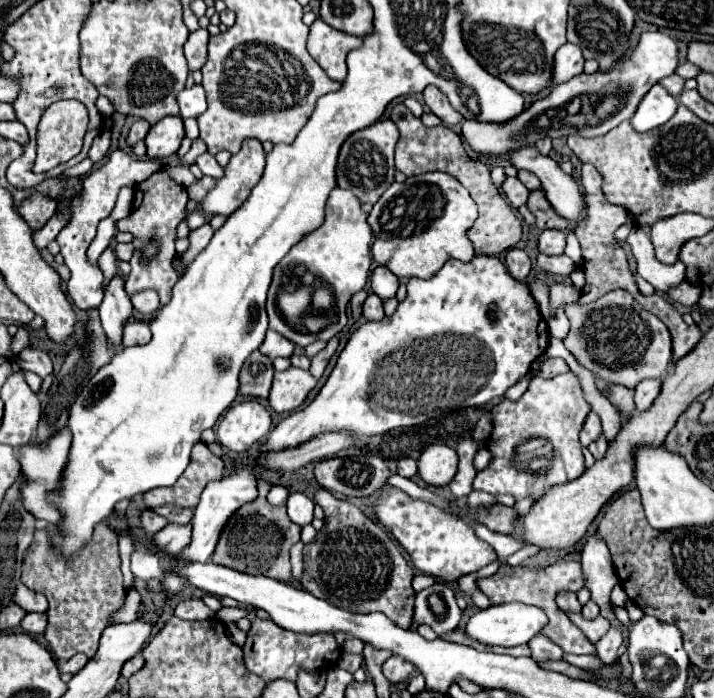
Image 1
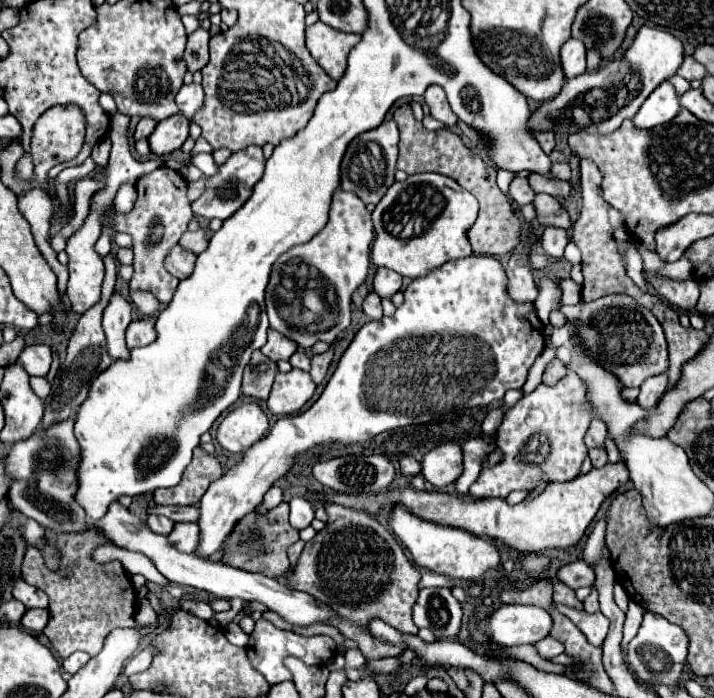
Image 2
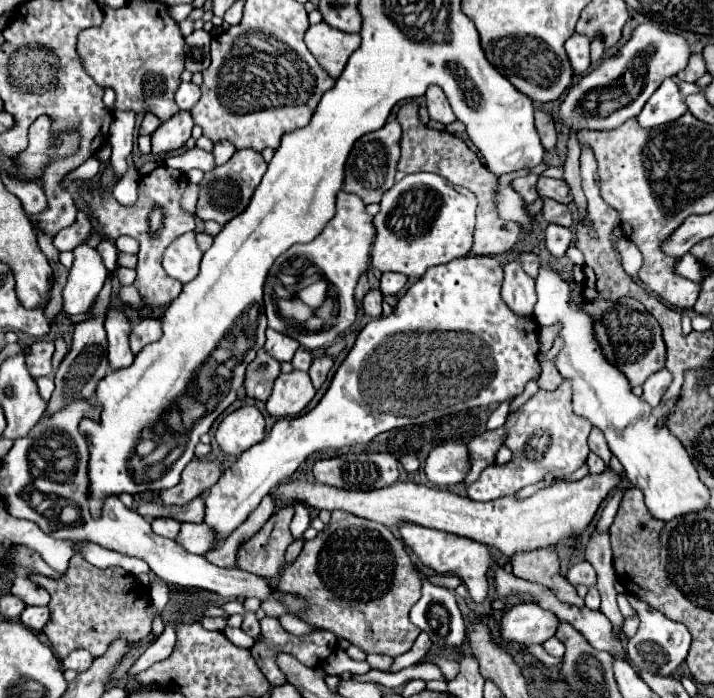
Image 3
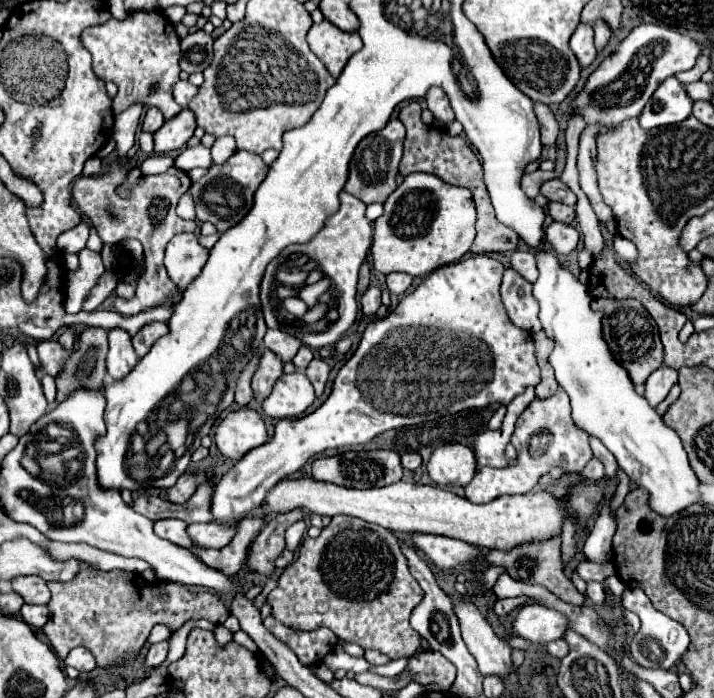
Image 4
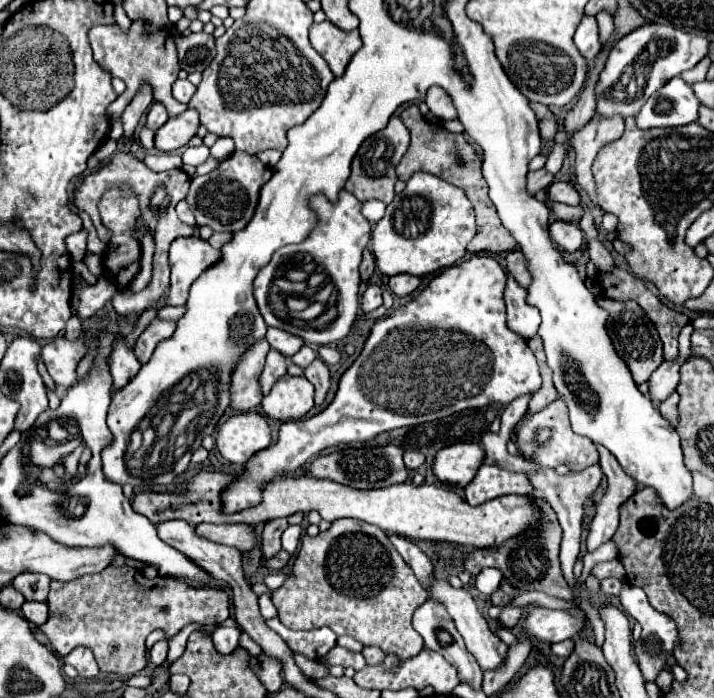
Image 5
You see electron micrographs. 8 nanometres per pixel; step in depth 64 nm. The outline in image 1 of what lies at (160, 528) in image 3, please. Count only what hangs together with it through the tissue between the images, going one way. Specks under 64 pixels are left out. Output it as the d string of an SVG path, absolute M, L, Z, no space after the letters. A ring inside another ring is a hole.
M144 510L140 514L140 524L142 524L142 530L146 534L154 534L156 530L164 528L164 524L168 524L168 522L162 516L158 516L154 510Z

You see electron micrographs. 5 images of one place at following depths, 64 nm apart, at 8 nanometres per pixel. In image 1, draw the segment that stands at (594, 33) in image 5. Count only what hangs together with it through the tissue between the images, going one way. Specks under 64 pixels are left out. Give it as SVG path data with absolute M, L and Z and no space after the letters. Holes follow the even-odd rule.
M564 44L554 54L554 66L552 66L550 84L558 86L562 82L568 82L570 78L574 78L576 74L582 72L582 66L584 66L584 58L582 58L580 48L574 46L574 44Z

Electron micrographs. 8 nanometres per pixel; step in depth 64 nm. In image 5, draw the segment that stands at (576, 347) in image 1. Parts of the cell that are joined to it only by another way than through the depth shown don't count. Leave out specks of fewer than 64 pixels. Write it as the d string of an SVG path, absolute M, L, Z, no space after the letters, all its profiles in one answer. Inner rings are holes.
M598 298L598 306L604 308L610 318L608 318L608 336L616 348L616 352L620 354L620 358L626 362L626 366L632 372L632 378L636 384L642 384L650 378L650 374L664 362L662 356L662 342L658 338L656 326L652 324L652 320L646 316L646 312L640 308L640 304L636 304L634 300L628 302L618 302L612 298Z

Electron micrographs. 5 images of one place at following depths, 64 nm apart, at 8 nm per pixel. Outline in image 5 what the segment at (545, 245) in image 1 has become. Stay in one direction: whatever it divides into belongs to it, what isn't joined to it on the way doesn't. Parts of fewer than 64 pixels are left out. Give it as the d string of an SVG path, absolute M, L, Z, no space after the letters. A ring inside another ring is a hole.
M556 220L550 224L550 238L562 252L576 252L582 246L582 230L576 224Z

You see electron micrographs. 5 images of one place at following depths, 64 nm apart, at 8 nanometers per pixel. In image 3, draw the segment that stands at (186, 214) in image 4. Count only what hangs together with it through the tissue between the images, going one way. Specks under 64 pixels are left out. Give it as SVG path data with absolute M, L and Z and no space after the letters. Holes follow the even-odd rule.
M188 184L186 190L184 190L184 198L182 198L182 206L184 206L184 210L188 210L188 212L194 214L196 200L198 200L198 184Z

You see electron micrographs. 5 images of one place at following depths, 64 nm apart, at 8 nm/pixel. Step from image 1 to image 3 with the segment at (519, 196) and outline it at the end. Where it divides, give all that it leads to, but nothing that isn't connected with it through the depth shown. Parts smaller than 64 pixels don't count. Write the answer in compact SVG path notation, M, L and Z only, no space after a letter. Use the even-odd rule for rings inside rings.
M528 174L528 176L522 176L522 178L516 178L514 182L512 182L512 188L522 196L522 200L524 202L528 202L528 204L532 204L534 200L536 200L536 180L538 180L540 176L534 176L534 174Z

